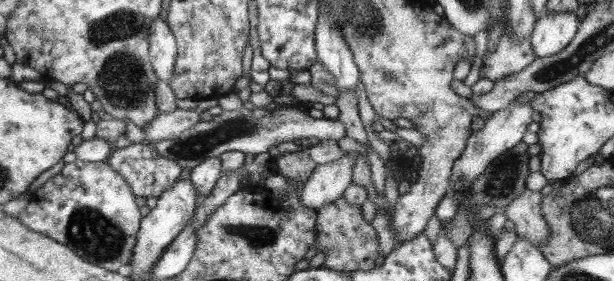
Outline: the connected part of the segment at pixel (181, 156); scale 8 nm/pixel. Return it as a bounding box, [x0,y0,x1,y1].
[155,104,347,169]

